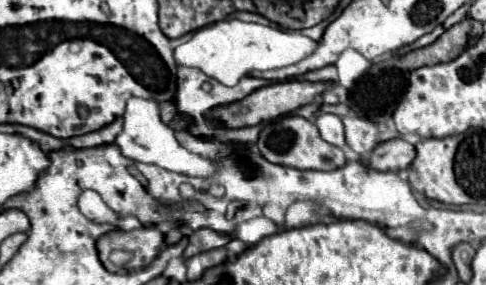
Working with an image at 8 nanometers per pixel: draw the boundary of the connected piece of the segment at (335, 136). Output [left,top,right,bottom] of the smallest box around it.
[315,113,345,147]

